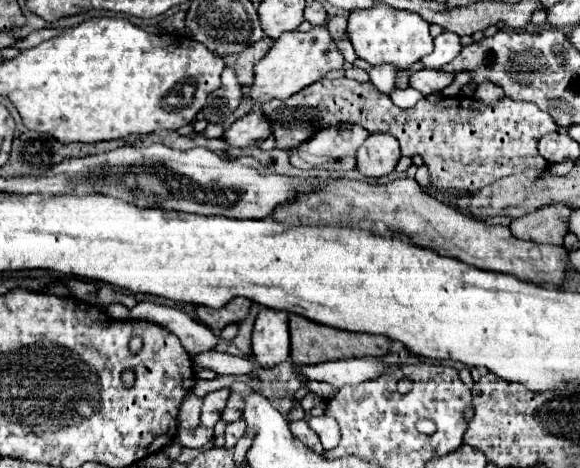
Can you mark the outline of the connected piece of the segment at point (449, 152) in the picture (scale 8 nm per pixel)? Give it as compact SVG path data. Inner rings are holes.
M320 79L306 87L304 91L298 91L286 101L270 101L262 107L262 111L268 115L272 123L272 131L276 137L276 147L278 149L292 149L300 143L304 143L316 129L338 125L338 123L358 123L370 133L390 133L400 141L402 155L420 155L428 169L434 173L434 187L438 191L454 191L454 193L474 193L480 191L482 187L494 183L496 179L516 175L526 169L546 169L548 163L540 157L536 143L540 137L548 133L558 133L558 125L554 119L534 107L532 103L518 103L512 99L502 99L496 105L484 105L478 99L468 99L468 97L444 97L436 103L430 103L428 99L418 101L412 109L400 109L396 107L388 95L380 93L372 83L358 83L352 79Z

